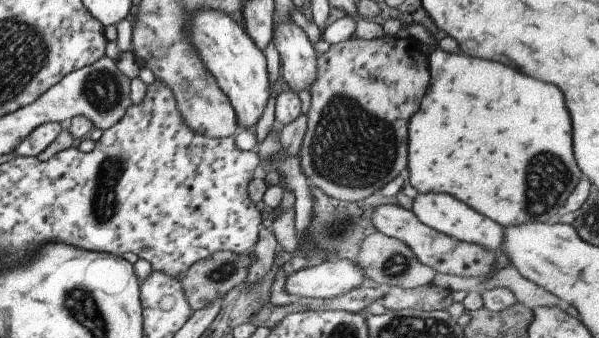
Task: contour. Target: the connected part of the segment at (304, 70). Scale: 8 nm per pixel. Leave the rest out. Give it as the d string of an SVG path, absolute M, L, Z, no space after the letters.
M290 21L271 27L271 38L285 84L295 94L308 90L316 79L317 55L304 31Z

